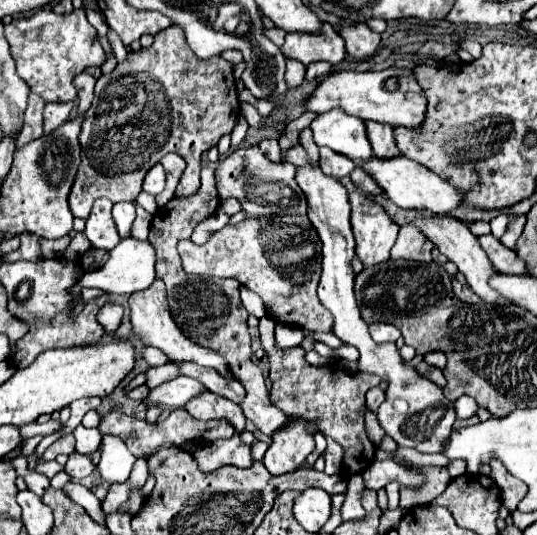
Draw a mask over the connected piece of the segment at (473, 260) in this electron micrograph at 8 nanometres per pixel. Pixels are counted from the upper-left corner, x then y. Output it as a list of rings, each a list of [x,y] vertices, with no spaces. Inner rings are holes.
[[[417,209],[411,223],[413,223],[415,227],[419,227],[419,229],[425,233],[425,237],[427,237],[449,261],[453,261],[453,263],[457,265],[457,269],[465,275],[469,287],[471,287],[485,303],[493,303],[493,305],[495,305],[495,303],[497,303],[497,305],[507,303],[499,293],[495,293],[495,291],[487,285],[487,279],[493,275],[495,267],[491,265],[491,261],[487,259],[487,255],[485,255],[483,249],[479,247],[477,237],[471,235],[469,227],[467,227],[463,221],[457,221],[455,217],[449,217],[449,215],[443,215],[443,217],[441,217],[441,215],[427,215],[425,209],[423,209],[423,211]]]

